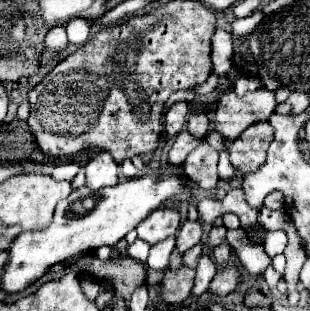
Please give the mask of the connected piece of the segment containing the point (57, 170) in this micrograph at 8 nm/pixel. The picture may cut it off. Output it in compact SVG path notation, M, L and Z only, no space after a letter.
M58 164L58 166L54 166L52 176L56 180L68 180L68 182L72 182L74 176L78 174L78 170L80 170L78 164Z

